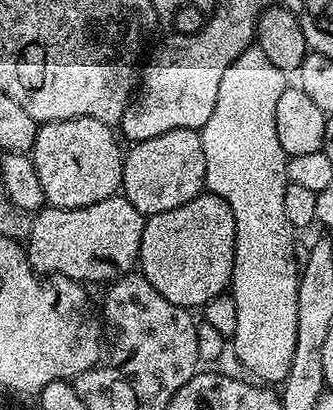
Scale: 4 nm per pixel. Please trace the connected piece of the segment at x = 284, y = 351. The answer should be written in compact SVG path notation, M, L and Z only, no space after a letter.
M245 49L243 55L231 62L227 71L223 71L215 111L211 111L211 119L207 119L205 126L199 130L207 163L205 189L223 199L227 207L231 207L231 215L235 215L237 238L231 292L235 307L239 310L239 327L235 327L235 335L231 338L231 353L237 356L238 363L247 372L254 373L249 375L261 383L281 383L285 380L296 343L299 260L293 250L295 230L289 224L287 211L283 211L283 195L291 183L289 167L283 147L279 147L279 135L275 132L275 107L279 103L279 95L283 95L287 87L285 77L286 70L275 67L275 63L271 63L261 49Z

